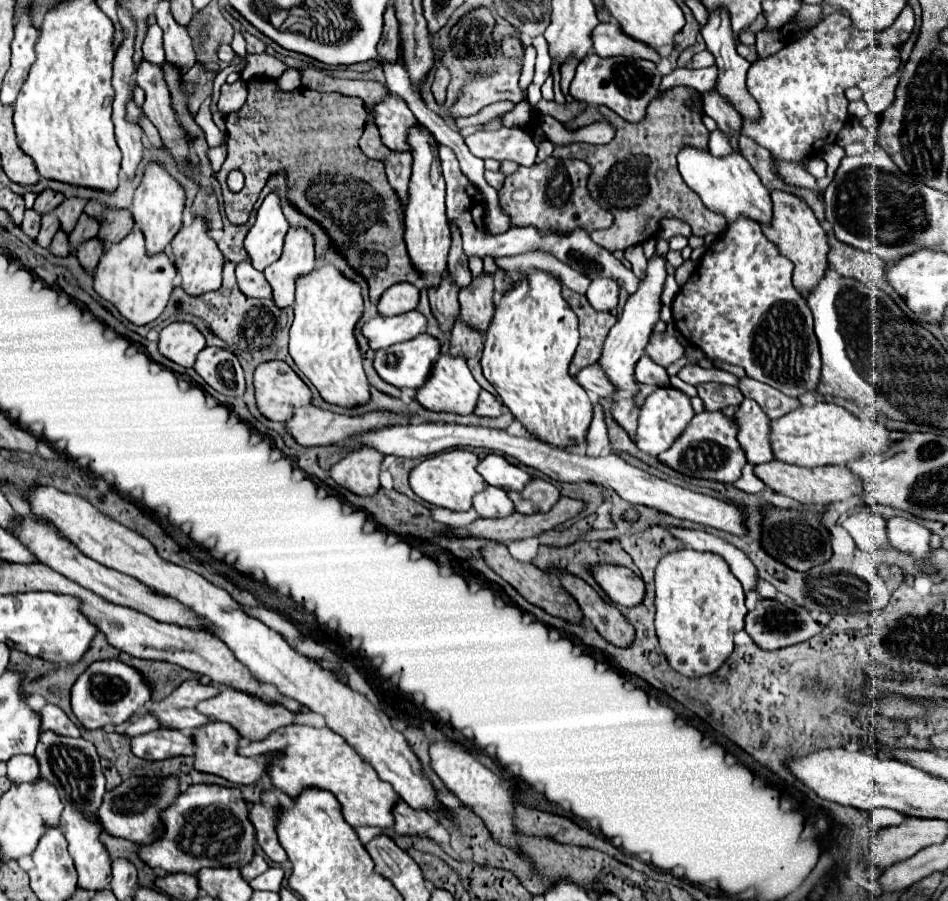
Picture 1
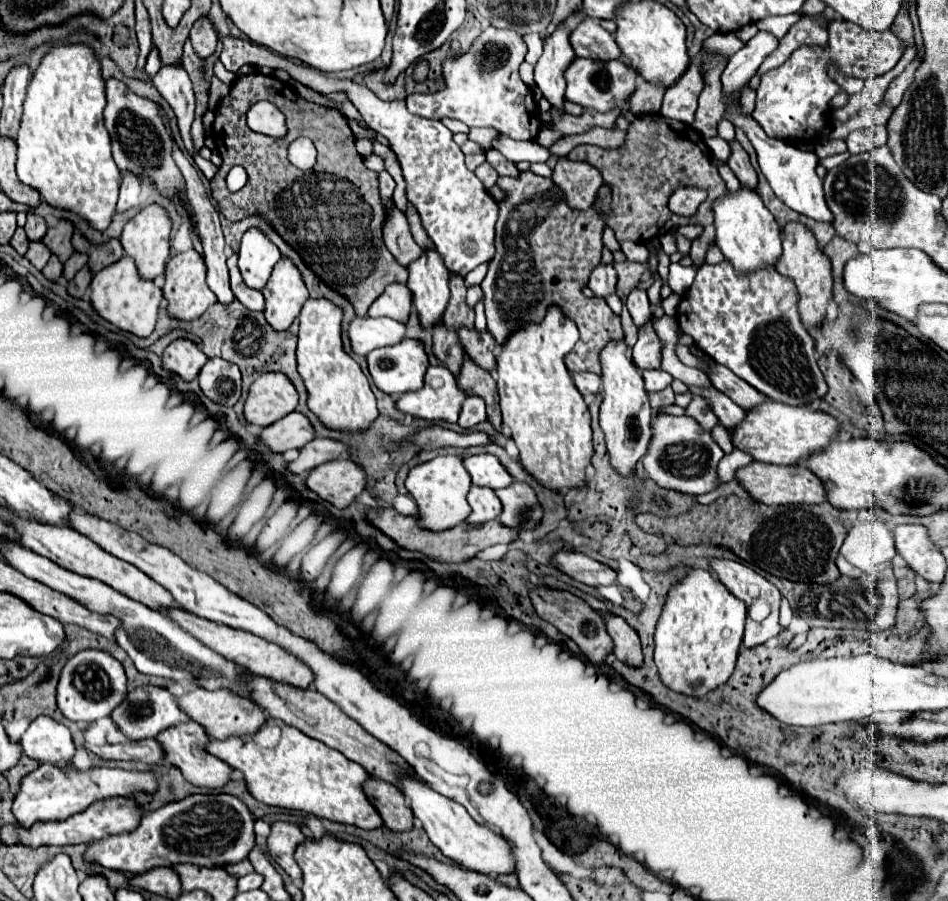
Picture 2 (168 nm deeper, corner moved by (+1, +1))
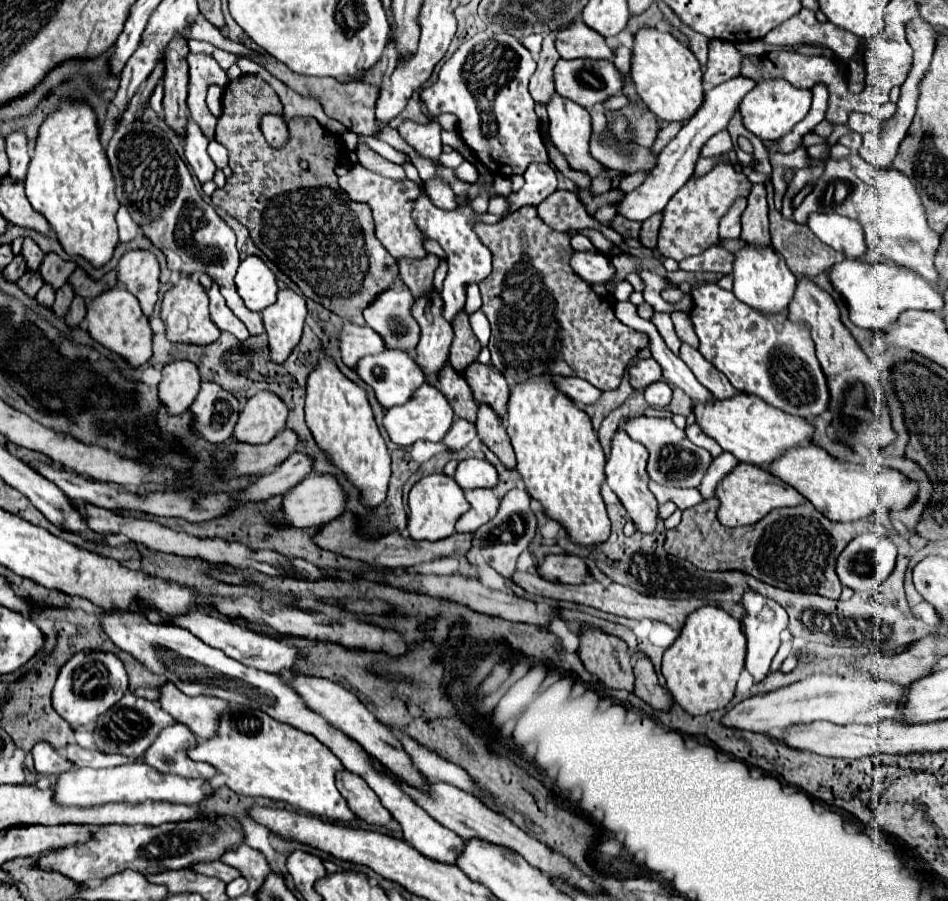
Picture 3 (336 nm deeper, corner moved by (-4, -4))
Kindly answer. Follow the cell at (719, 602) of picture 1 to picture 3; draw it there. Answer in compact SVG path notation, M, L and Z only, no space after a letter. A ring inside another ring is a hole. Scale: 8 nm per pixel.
M703 606L693 612L681 628L675 644L663 654L663 676L673 700L691 716L723 710L733 694L745 666L747 642L743 628L721 608Z

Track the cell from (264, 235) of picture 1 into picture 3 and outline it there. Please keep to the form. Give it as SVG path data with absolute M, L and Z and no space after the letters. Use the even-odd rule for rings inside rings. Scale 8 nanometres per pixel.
M249 256L241 262L235 284L251 312L261 312L277 300L277 280L267 264L257 256Z

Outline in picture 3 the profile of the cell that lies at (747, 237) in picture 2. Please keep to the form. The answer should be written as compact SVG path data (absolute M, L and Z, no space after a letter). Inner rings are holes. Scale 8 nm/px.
M747 244L739 252L735 252L735 264L733 264L733 294L751 306L753 310L761 314L779 314L787 310L793 294L795 294L795 276L791 270L787 270L787 264L783 256L773 252L773 248L759 250L753 244Z

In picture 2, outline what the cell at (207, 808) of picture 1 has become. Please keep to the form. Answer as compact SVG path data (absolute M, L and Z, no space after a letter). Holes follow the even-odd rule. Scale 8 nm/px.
M188 795L172 801L142 817L138 829L130 833L110 835L92 843L86 851L88 861L96 861L108 869L124 873L144 873L156 867L174 867L192 863L198 867L224 867L244 861L256 845L254 817L248 807L234 795Z

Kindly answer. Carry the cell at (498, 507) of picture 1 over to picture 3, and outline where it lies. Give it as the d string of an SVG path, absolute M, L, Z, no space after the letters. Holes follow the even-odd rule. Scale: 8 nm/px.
M471 490L471 492L465 492L465 498L471 504L471 508L457 520L455 530L475 532L479 526L487 524L495 516L499 508L499 500L493 494L493 490Z

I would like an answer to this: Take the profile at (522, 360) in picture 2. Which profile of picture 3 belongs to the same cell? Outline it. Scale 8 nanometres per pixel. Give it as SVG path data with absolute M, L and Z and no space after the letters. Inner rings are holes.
M545 374L513 386L505 428L517 454L517 472L521 474L529 496L541 502L543 512L559 522L569 540L577 546L591 548L607 542L611 522L601 498L605 454L589 416L567 396L555 392L551 378Z

